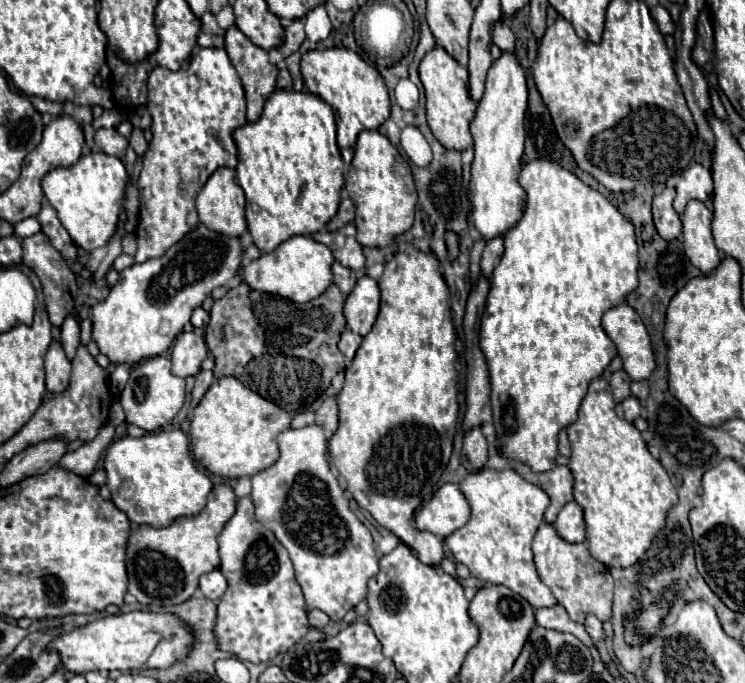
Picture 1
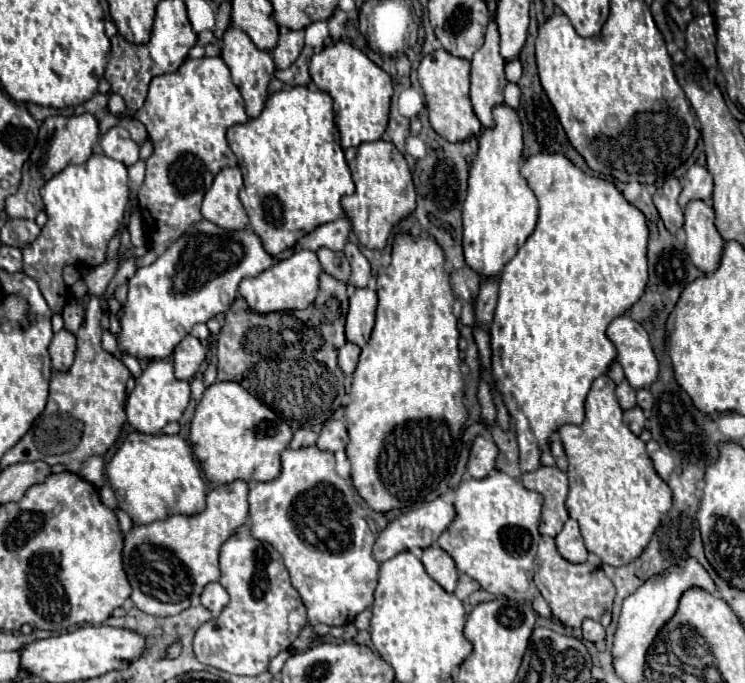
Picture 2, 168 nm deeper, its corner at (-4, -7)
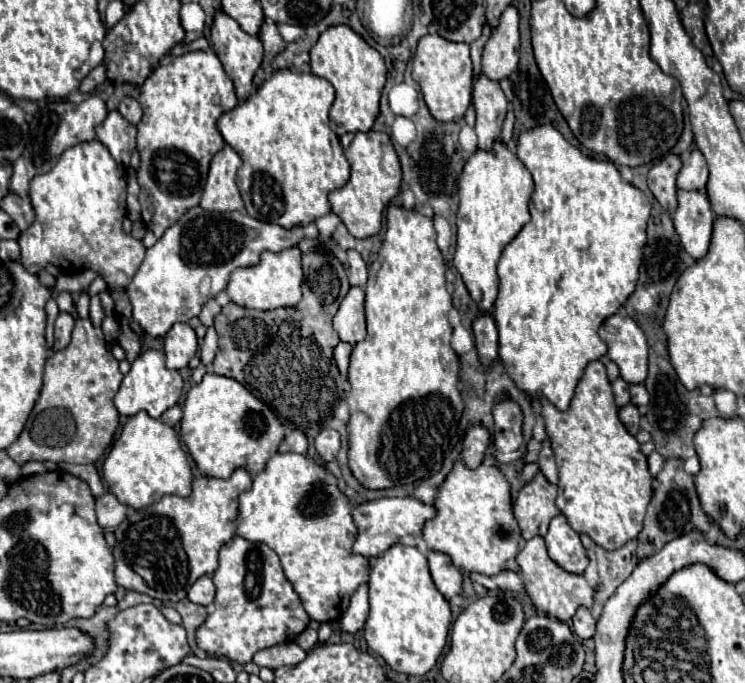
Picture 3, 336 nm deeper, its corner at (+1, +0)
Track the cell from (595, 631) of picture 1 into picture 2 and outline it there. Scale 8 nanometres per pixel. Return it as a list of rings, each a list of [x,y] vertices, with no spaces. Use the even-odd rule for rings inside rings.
[[[584,620],[582,624],[582,638],[588,642],[602,642],[604,640],[604,628],[596,620]]]

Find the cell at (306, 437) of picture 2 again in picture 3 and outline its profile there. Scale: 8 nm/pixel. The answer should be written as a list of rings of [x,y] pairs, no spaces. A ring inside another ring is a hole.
[[[295,429],[289,435],[285,435],[285,439],[279,445],[279,451],[295,451],[295,453],[305,453],[307,451],[307,437],[303,435],[303,431]]]

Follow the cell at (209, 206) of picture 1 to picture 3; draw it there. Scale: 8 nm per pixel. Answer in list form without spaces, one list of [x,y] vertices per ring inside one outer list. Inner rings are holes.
[[[225,145],[213,159],[209,177],[203,189],[201,207],[207,211],[245,211],[243,199],[239,195],[239,189],[235,185],[237,169],[241,167],[241,157]]]

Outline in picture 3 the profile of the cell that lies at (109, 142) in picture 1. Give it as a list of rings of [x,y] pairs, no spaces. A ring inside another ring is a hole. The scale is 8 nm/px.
[[[111,111],[107,119],[95,127],[95,133],[97,139],[109,149],[113,159],[121,167],[129,167],[129,159],[135,149],[137,129],[129,121],[125,121],[119,111]]]

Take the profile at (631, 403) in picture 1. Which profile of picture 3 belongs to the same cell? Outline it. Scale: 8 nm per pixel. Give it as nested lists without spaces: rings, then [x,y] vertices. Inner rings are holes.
[[[633,403],[619,409],[619,419],[623,421],[623,425],[627,427],[627,431],[631,435],[637,435],[637,431],[639,431],[639,417],[641,415],[639,415],[639,411],[637,411],[637,407]]]

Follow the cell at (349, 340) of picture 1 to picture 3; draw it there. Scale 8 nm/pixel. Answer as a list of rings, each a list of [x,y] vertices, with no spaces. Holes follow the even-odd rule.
[[[343,341],[335,347],[335,361],[337,361],[337,367],[339,367],[339,371],[341,371],[341,377],[345,377],[345,375],[347,375],[351,349],[353,349],[353,347],[351,347],[349,343],[343,343]]]

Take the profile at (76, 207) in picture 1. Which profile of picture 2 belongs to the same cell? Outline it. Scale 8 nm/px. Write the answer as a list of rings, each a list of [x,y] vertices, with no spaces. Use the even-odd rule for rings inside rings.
[[[92,154],[84,164],[70,164],[56,174],[44,184],[40,194],[48,222],[42,226],[40,236],[22,250],[24,272],[38,282],[52,312],[62,312],[68,298],[68,288],[62,280],[62,268],[102,264],[108,242],[118,230],[124,228],[124,208],[130,196],[126,166],[118,160],[106,158],[104,154]]]

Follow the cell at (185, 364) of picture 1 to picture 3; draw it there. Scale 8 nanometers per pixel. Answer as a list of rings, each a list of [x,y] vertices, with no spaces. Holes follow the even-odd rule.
[[[175,323],[165,335],[163,349],[167,355],[169,369],[183,369],[197,353],[197,335],[185,323]]]

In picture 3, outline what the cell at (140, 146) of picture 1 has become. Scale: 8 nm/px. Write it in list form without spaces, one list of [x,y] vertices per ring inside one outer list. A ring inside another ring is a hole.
[[[125,97],[121,103],[119,103],[119,113],[131,123],[131,125],[137,125],[141,121],[141,105],[131,99],[131,97]]]

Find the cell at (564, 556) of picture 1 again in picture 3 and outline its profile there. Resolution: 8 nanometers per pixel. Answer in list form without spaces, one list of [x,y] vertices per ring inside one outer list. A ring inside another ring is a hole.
[[[535,535],[533,539],[529,539],[525,543],[525,547],[521,549],[521,553],[517,557],[517,563],[521,567],[521,577],[525,581],[527,595],[531,597],[537,611],[543,611],[543,613],[547,613],[559,621],[569,621],[579,607],[591,609],[591,605],[595,601],[595,589],[589,587],[589,583],[583,575],[569,573],[563,567],[559,567],[549,557],[547,547],[545,547],[545,539],[541,535]]]

